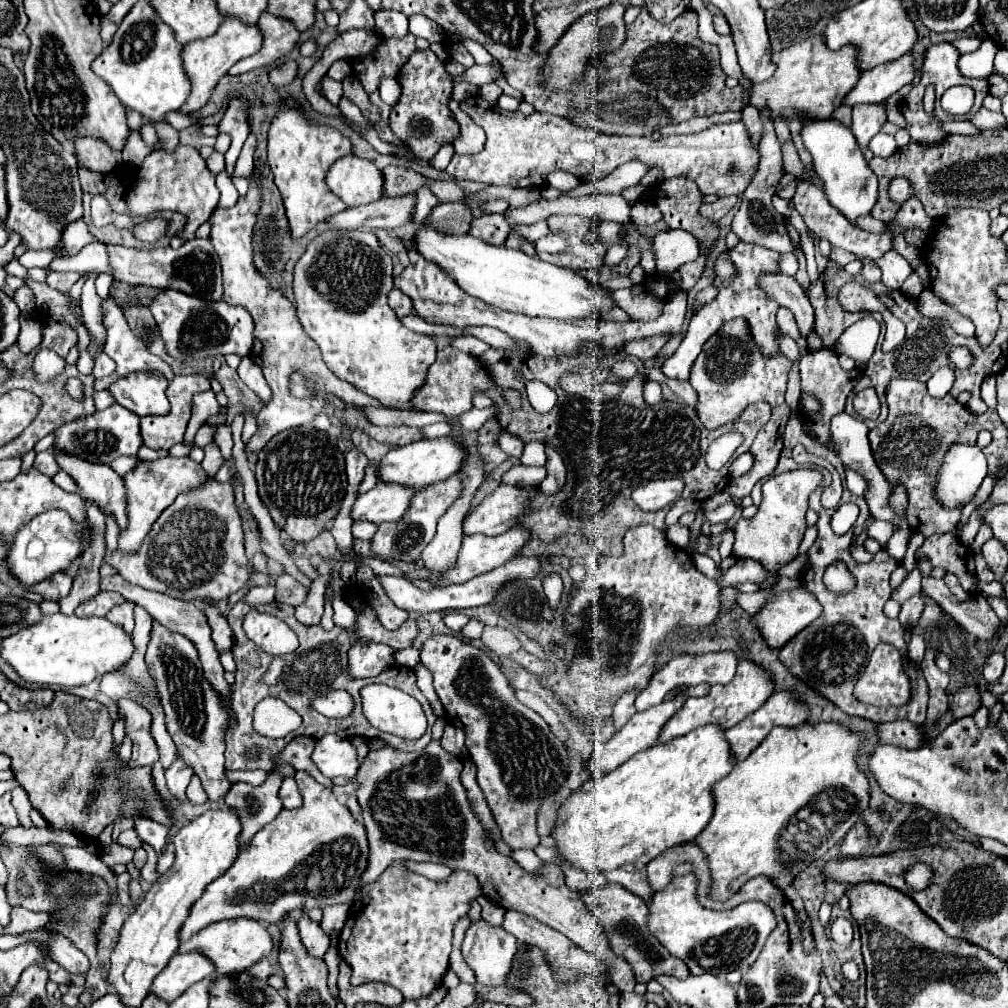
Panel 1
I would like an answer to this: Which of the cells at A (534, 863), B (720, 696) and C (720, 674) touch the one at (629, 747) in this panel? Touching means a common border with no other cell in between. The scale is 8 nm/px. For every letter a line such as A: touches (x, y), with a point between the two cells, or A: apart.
A: apart
B: touches (679, 709)
C: touches (652, 706)

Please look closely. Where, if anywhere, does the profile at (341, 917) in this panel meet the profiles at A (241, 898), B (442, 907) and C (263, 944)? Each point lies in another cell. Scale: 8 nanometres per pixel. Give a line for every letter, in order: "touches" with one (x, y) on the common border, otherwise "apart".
A: touches (337, 904)
B: touches (344, 923)
C: apart

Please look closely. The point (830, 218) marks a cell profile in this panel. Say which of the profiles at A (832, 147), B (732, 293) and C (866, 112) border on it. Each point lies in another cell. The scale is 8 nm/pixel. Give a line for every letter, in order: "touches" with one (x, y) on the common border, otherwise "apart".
A: touches (835, 207)
B: apart
C: apart

